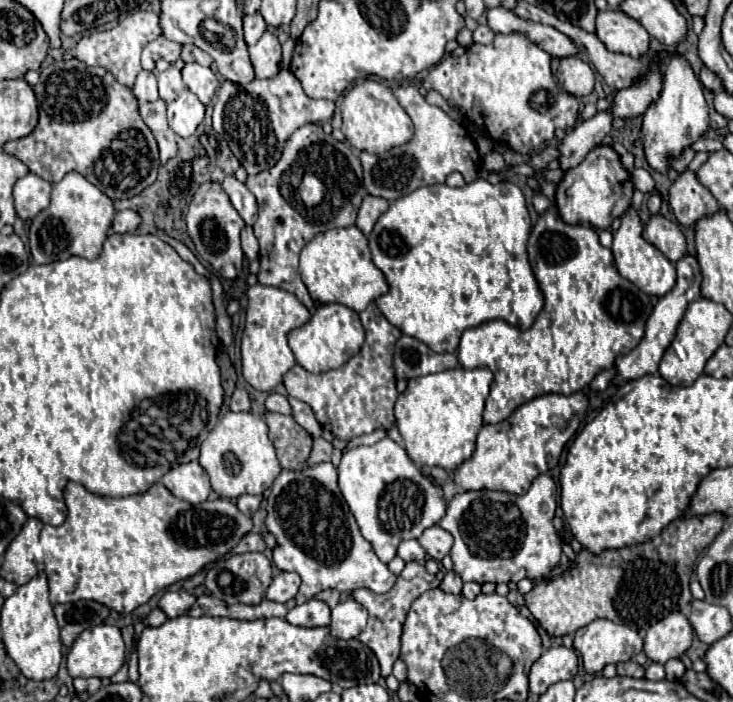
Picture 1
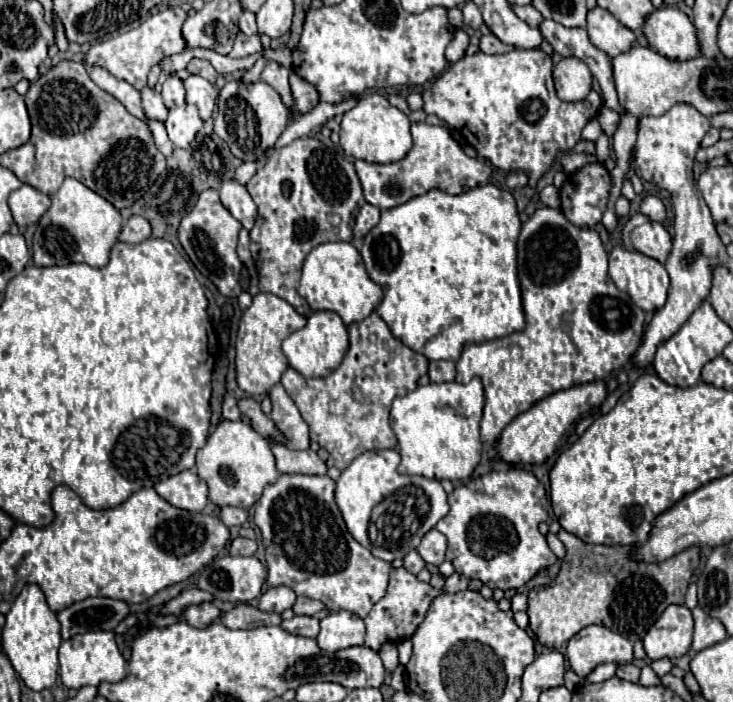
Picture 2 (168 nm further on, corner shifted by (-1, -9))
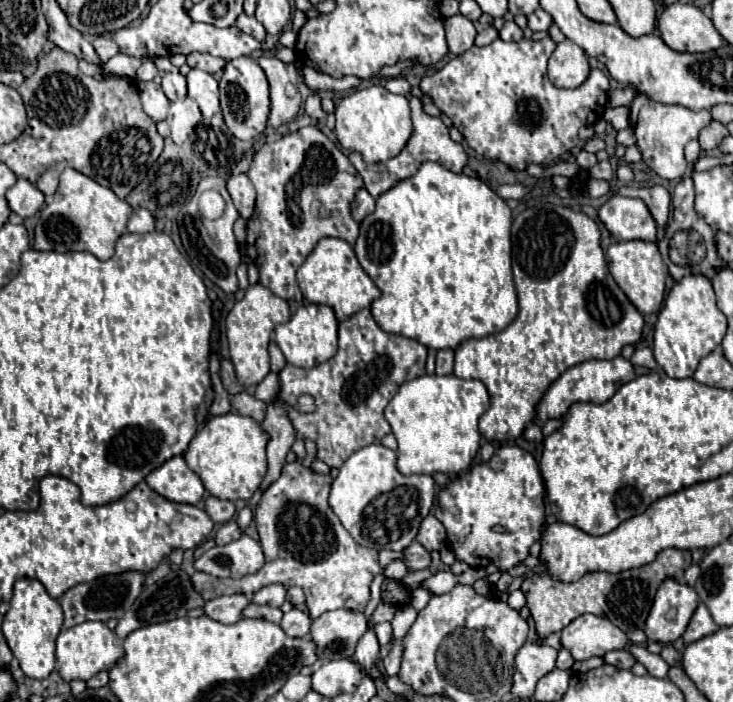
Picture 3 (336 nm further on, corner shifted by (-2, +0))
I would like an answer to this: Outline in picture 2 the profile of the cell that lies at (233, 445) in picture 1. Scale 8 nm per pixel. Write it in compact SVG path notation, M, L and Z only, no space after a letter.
M222 420L216 426L216 430L208 436L206 446L196 454L196 474L208 484L210 502L220 508L238 506L244 510L254 506L262 490L278 478L274 454L268 446L268 440L256 434L256 430L252 430L252 426L244 424L242 420Z

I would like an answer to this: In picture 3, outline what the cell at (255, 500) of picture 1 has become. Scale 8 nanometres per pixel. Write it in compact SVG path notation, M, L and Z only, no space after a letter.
M207 497L205 501L205 511L215 523L227 523L235 515L235 505L233 501L221 501L217 497Z

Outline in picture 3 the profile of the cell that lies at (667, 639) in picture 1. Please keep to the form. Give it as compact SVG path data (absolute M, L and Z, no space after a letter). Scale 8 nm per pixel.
M665 579L657 591L645 623L647 639L661 645L677 641L685 633L697 605L699 597L693 587Z

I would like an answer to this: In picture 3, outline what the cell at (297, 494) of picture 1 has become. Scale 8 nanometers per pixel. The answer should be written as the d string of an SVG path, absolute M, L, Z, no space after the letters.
M301 461L285 463L277 481L273 481L261 495L255 509L255 525L259 541L265 553L265 565L255 575L243 579L219 579L207 573L193 573L193 589L205 599L221 595L243 593L251 597L257 589L281 583L285 587L297 585L305 591L309 615L317 619L321 613L331 609L353 609L363 611L369 601L369 587L379 575L377 549L359 545L349 531L341 525L339 517L329 505L331 475L315 473Z

